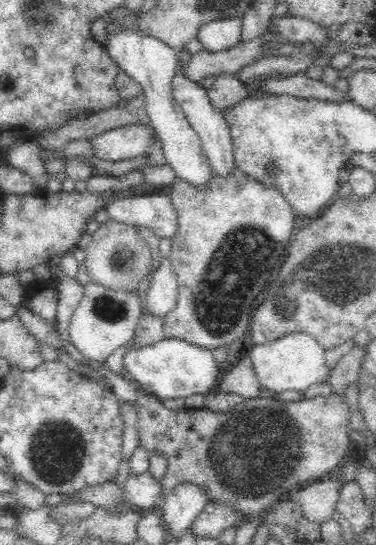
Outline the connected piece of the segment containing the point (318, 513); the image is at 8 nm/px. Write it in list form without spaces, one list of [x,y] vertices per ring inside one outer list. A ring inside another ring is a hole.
[[[325,478],[314,480],[310,486],[298,492],[301,518],[312,524],[324,524],[337,516],[336,506],[343,488],[341,481]]]

